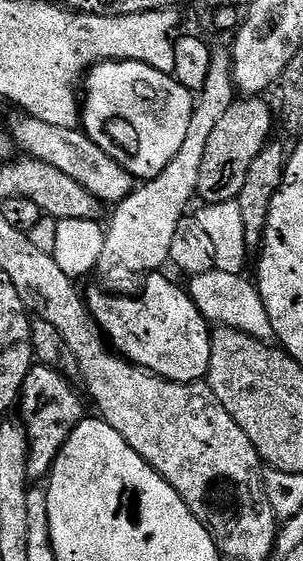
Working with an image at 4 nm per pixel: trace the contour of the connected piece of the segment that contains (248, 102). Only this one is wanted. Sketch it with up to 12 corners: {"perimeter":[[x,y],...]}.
{"perimeter":[[246,97],[220,117],[200,164],[203,204],[237,199],[276,115]]}

